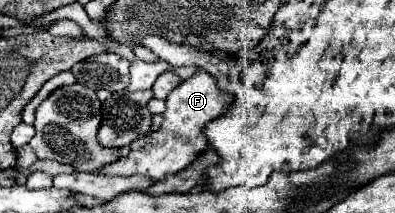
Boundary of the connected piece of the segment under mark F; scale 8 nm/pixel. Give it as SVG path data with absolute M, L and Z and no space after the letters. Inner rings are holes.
M197 70L191 78L179 82L179 86L169 92L167 110L163 112L163 124L155 134L151 134L153 140L145 148L131 152L127 156L127 160L123 158L113 164L107 164L99 172L103 176L147 176L153 182L159 182L159 180L183 170L207 146L203 126L207 122L219 118L229 108L231 100L233 98L229 94L225 94L217 88L217 82L211 74L207 74L205 70Z

